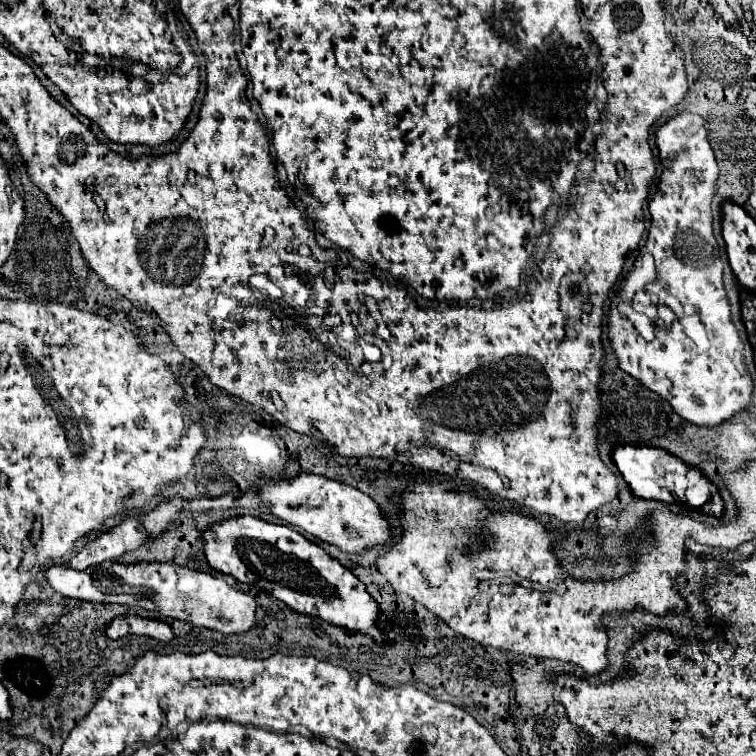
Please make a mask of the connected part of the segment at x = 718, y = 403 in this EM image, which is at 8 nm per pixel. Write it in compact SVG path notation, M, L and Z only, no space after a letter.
M687 110L675 114L655 132L655 136L663 172L657 186L659 192L655 192L649 202L651 228L645 250L655 256L657 278L637 292L635 306L647 308L645 314L649 314L653 298L657 298L657 304L663 304L667 294L687 298L687 302L699 310L702 336L704 341L710 341L710 348L697 354L691 340L671 340L665 328L655 334L653 342L645 342L635 326L619 314L617 302L611 302L607 338L625 374L665 398L683 420L697 426L715 426L745 408L753 390L743 364L743 346L731 322L731 308L723 288L723 264L717 254L717 240L711 226L711 198L719 168L707 140L705 122L699 114Z

